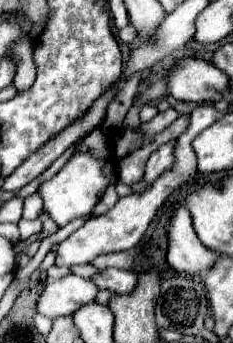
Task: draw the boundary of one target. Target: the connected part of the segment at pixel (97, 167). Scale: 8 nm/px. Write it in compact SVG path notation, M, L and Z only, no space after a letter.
M74 155L60 169L58 175L54 175L50 181L46 181L38 187L38 193L44 199L44 209L56 221L56 225L64 227L72 219L92 213L92 207L100 201L100 197L104 195L104 191L110 183L116 183L116 177L108 179L108 177L102 175L102 161L96 161L90 155Z

